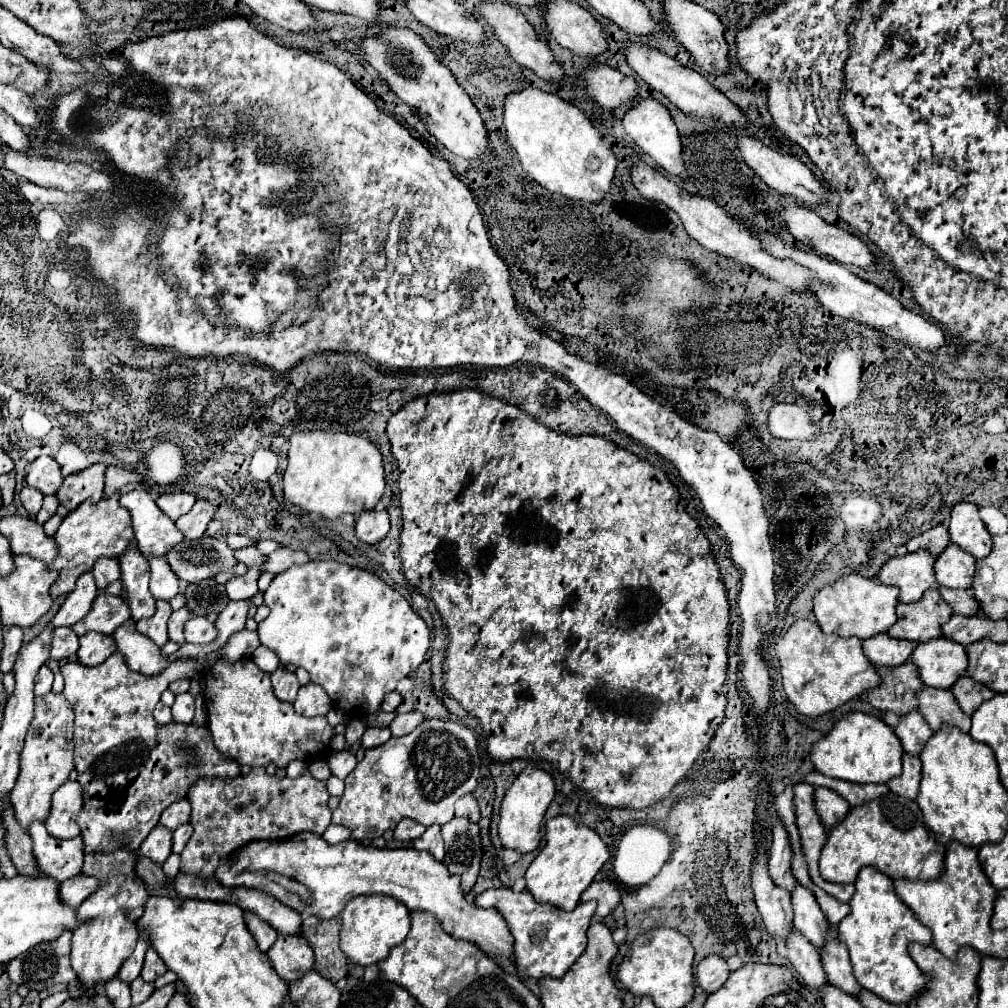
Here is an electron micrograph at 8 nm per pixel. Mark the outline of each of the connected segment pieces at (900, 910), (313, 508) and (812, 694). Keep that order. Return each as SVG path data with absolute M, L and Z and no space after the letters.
M866 866L860 870L856 880L856 894L850 900L852 912L838 924L840 940L848 946L850 964L856 980L866 990L884 998L892 1004L908 1004L916 998L928 978L914 964L908 954L908 944L918 942L924 946L932 944L932 932L914 918L914 912L898 898L894 882L880 870Z
M310 430L290 436L288 468L284 472L284 498L326 520L336 520L342 514L358 516L364 510L374 510L384 494L382 454L370 438L350 432Z
M812 620L794 622L776 642L776 656L780 660L782 686L788 700L794 704L798 714L810 718L832 712L848 700L862 696L866 690L880 686L882 682L872 662L864 656L862 642L858 638L824 634Z

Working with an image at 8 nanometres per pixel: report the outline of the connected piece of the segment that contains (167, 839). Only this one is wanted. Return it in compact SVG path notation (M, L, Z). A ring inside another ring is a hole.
M158 824L142 842L140 852L156 864L164 864L172 852L172 830Z

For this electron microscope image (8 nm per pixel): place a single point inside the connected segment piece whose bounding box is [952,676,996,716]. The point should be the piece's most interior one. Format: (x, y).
(970, 694)

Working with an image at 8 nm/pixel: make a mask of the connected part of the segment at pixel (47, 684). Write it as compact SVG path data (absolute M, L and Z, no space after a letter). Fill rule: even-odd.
M44 664L38 674L36 674L36 688L34 688L34 694L36 696L42 696L42 694L48 694L52 690L52 682L54 682L54 674L50 672L50 668Z

